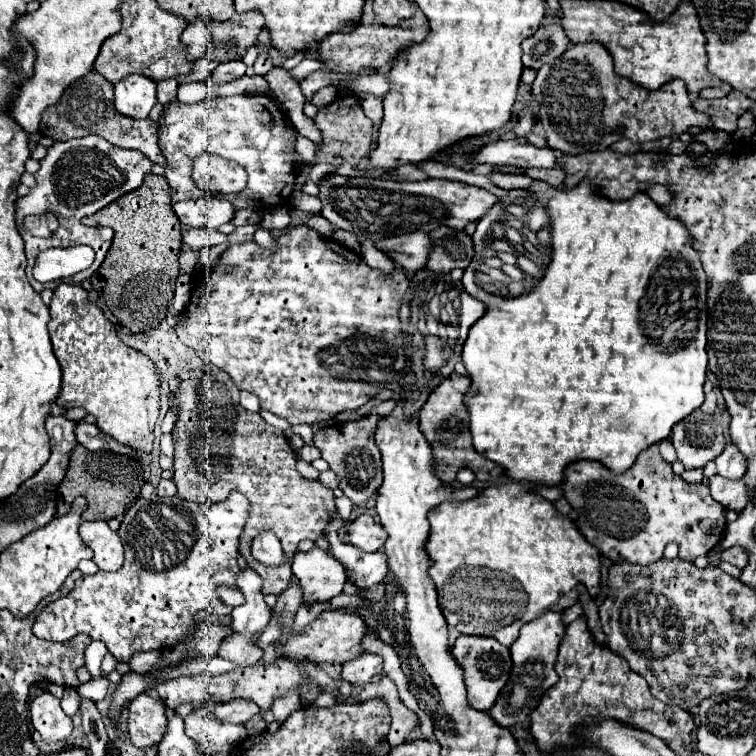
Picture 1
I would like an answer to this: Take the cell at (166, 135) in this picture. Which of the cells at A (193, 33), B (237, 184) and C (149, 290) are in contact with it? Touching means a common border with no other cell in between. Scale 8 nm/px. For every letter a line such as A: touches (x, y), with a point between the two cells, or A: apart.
A: apart
B: touches (223, 158)
C: touches (169, 187)

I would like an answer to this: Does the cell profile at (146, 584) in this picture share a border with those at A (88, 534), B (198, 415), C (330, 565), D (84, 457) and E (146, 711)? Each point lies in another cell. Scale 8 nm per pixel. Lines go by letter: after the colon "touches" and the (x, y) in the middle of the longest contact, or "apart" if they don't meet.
A: touches (123, 555)
B: touches (221, 501)
C: apart
D: touches (129, 506)
E: apart

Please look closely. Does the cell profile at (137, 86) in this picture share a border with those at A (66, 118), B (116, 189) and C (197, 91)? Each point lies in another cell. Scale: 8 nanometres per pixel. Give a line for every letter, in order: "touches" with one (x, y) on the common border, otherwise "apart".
A: touches (121, 113)
B: apart
C: apart

